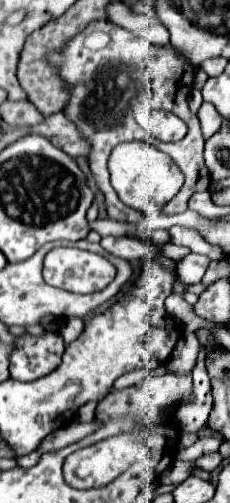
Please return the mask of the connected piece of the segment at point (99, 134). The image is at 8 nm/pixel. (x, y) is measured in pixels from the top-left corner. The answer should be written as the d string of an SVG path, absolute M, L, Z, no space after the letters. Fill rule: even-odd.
M94 20L90 22L80 34L66 40L66 44L46 54L50 66L56 70L60 68L60 78L70 86L70 100L64 108L66 118L76 124L80 134L90 142L90 154L86 156L88 168L96 180L98 190L104 194L104 204L110 220L136 224L142 214L138 210L126 206L118 194L114 192L110 184L110 174L106 168L108 156L112 148L120 142L132 142L132 140L150 140L152 146L158 150L170 154L170 158L184 170L184 186L176 196L164 206L164 213L174 215L183 213L188 209L188 200L194 192L208 190L210 186L210 174L204 166L202 150L204 150L204 138L200 132L200 120L196 114L188 108L188 94L190 86L194 84L194 64L190 58L186 58L180 50L174 46L154 46L142 38L138 38L134 32L114 26L110 20ZM148 92L152 92L152 108L164 108L180 116L188 124L188 134L180 142L160 142L156 138L150 138L150 134L144 134L144 130L134 120L134 114L130 112L132 102L146 102ZM106 118L112 118L114 122L106 126Z

